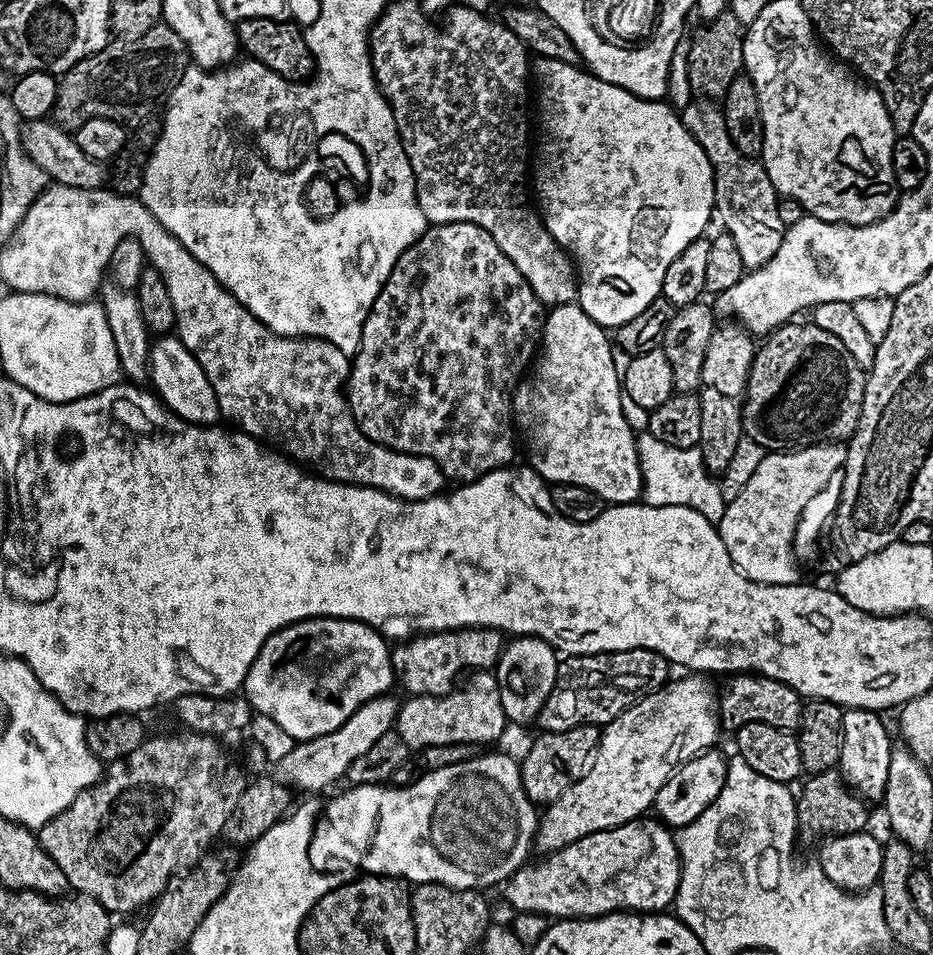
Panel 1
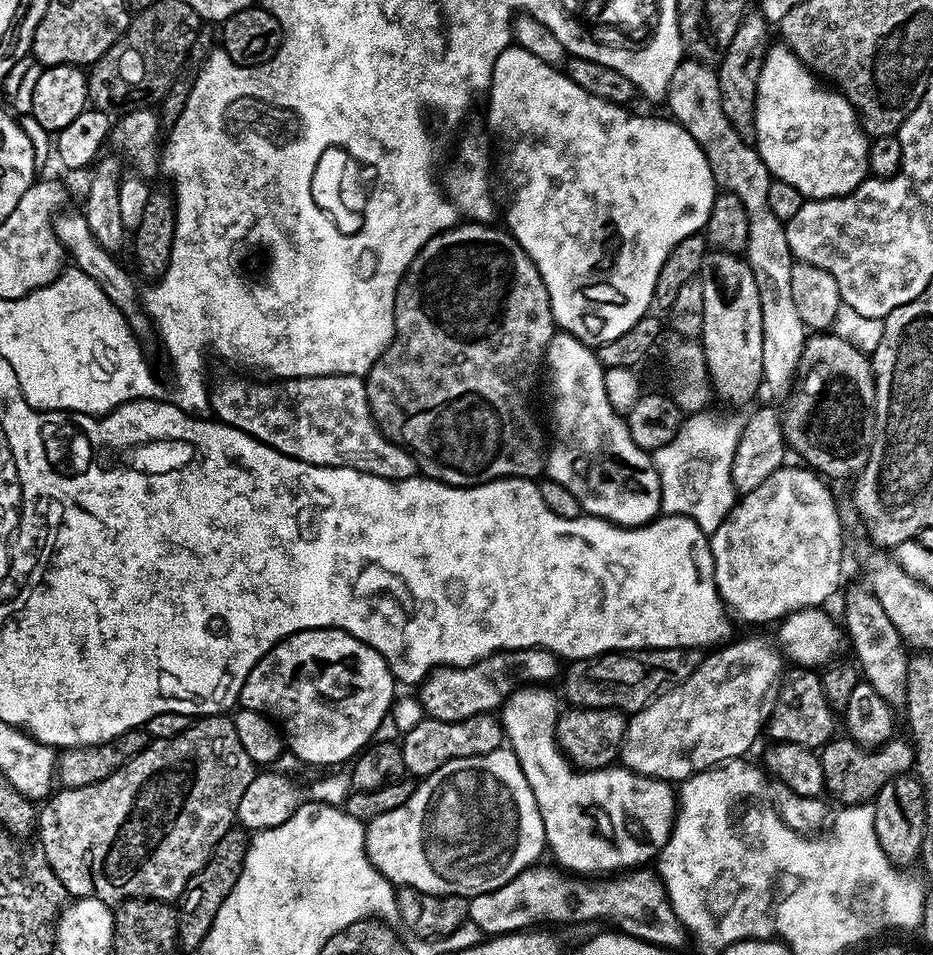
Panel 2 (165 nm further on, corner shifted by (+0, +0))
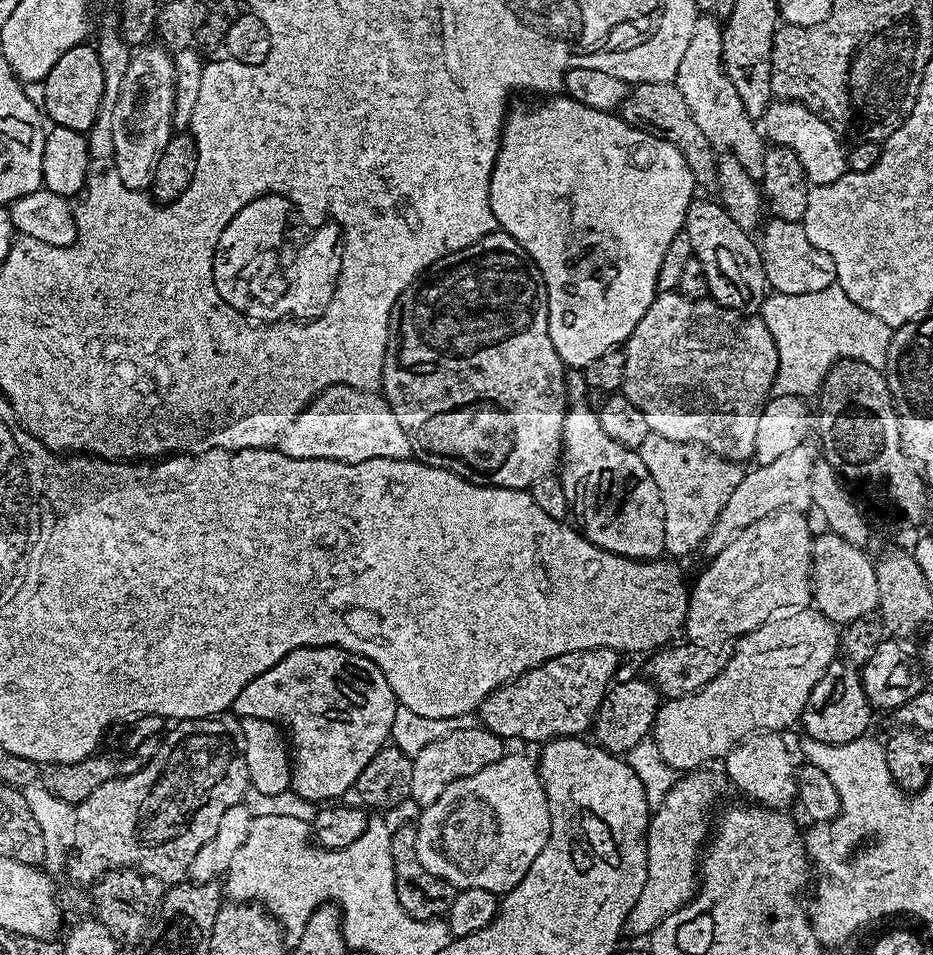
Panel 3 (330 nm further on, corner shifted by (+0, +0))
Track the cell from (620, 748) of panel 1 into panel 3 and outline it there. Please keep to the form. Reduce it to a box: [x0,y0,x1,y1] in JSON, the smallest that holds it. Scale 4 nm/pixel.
[650,606,840,774]

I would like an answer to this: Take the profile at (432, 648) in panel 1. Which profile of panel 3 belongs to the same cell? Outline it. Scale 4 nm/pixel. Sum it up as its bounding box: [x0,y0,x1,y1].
[480,648,621,742]

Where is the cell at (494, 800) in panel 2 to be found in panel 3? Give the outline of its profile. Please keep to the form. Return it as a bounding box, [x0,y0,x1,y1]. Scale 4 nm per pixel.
[414,754,550,894]

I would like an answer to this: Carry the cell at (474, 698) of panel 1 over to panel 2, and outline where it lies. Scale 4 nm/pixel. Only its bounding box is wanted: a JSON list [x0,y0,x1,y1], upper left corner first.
[400,714,505,778]

